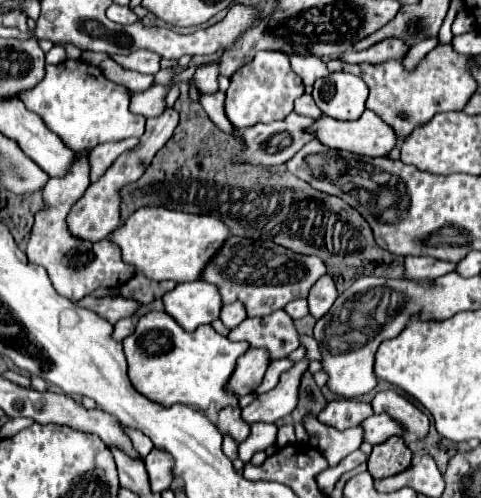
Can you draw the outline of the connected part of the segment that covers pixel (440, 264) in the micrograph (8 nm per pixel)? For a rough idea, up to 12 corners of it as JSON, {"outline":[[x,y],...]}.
{"outline":[[405,257],[405,277],[435,279],[457,263],[435,257]]}

